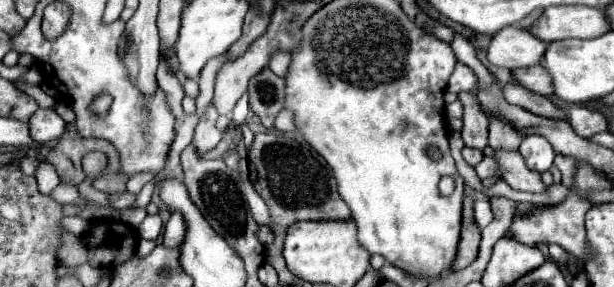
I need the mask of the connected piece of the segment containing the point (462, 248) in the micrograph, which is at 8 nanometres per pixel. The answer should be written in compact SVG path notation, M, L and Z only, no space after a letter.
M467 196L463 200L463 216L461 216L461 240L457 246L457 256L453 260L451 270L459 270L469 266L479 252L479 242L481 242L481 230L477 228L473 220L473 200Z

